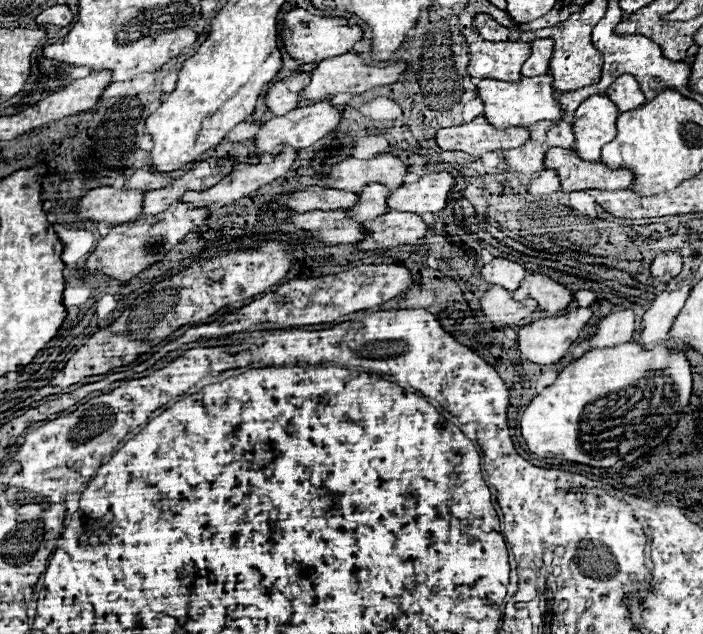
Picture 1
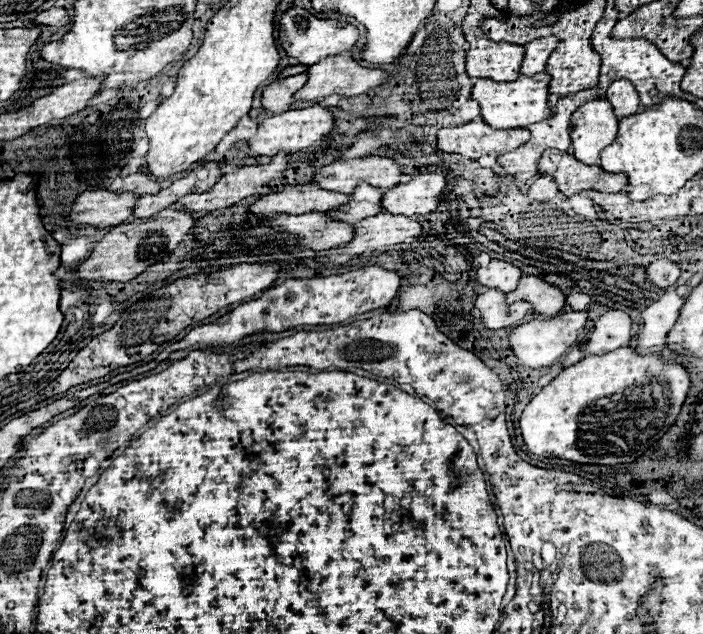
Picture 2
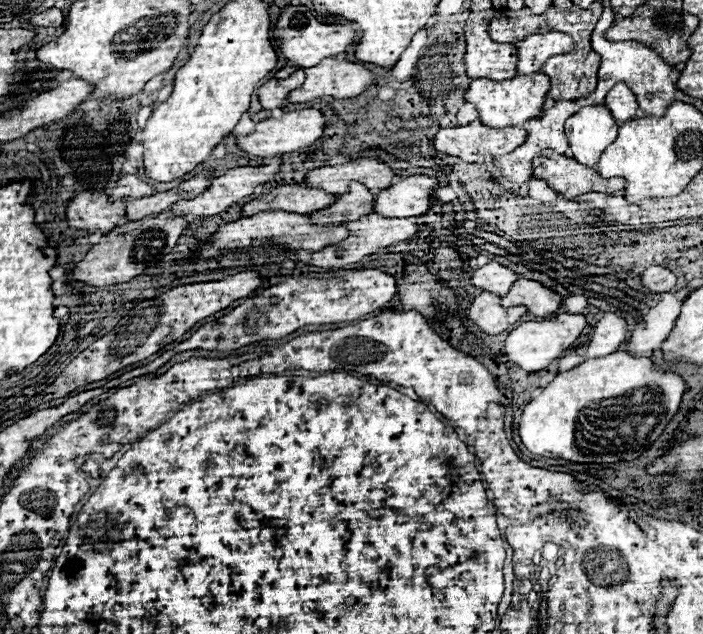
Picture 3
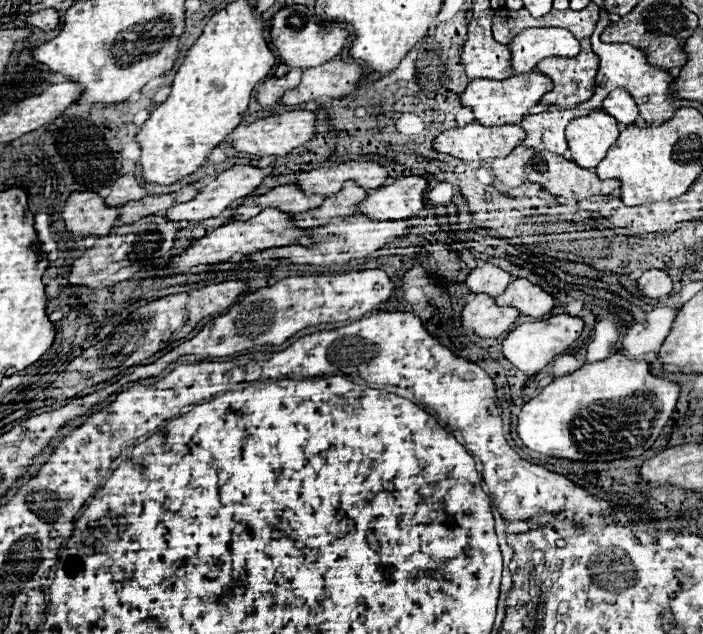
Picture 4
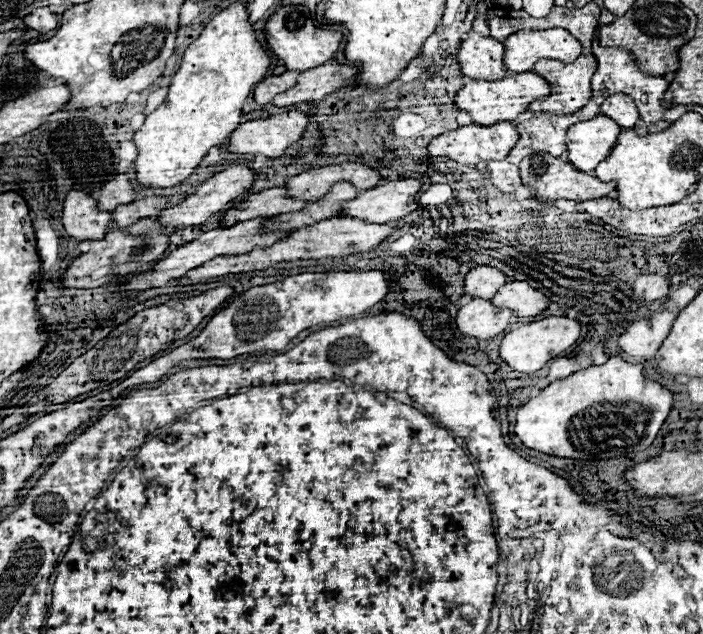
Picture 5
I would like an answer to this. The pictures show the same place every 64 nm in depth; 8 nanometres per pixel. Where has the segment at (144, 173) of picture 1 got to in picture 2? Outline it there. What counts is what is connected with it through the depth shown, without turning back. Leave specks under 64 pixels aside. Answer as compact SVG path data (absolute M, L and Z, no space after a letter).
M130 174L124 178L124 186L118 192L136 192L138 196L154 194L160 190L158 180L150 178L148 174Z

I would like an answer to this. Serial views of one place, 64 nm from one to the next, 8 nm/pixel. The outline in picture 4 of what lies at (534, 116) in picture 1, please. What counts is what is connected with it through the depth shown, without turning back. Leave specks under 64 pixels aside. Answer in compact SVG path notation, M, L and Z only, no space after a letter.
M514 74L506 80L470 80L468 88L462 92L462 106L470 106L474 110L476 120L482 126L504 126L504 124L520 124L524 116L540 102L540 98L552 90L552 80L544 78L544 74Z

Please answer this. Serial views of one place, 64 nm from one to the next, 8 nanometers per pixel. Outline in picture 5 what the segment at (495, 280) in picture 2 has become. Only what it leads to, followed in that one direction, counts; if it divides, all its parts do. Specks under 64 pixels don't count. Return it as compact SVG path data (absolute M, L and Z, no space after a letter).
M476 266L464 278L464 294L474 298L492 298L504 284L508 276L492 266Z

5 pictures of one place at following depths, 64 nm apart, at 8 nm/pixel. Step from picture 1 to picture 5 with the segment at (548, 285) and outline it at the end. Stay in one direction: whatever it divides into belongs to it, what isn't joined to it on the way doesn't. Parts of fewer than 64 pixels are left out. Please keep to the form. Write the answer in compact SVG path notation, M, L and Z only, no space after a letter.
M516 280L502 286L492 298L492 304L498 308L510 308L516 316L538 316L550 306L550 298L528 286L528 282Z

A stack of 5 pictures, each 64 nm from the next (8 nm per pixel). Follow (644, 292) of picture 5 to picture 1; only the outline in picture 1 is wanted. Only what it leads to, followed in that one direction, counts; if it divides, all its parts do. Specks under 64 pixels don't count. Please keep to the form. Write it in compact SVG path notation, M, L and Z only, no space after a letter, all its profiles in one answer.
M678 252L660 254L654 258L650 270L652 270L652 276L656 276L660 282L670 282L682 270L682 256Z

